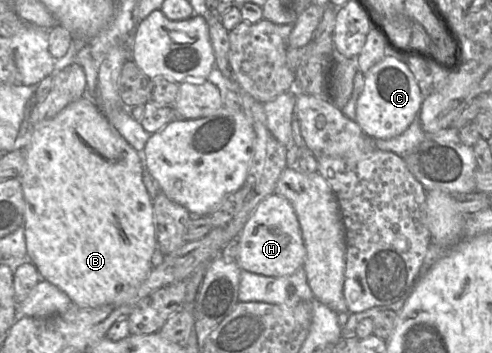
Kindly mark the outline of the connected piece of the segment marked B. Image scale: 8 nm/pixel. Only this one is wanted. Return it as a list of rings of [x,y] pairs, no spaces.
[[[87,91],[86,95],[67,105],[54,117],[37,124],[28,147],[23,150],[25,150],[25,164],[19,179],[25,201],[24,228],[27,259],[36,266],[41,279],[57,286],[80,307],[95,308],[128,303],[152,270],[152,258],[157,250],[153,203],[143,183],[142,166],[137,151],[111,125]]]

